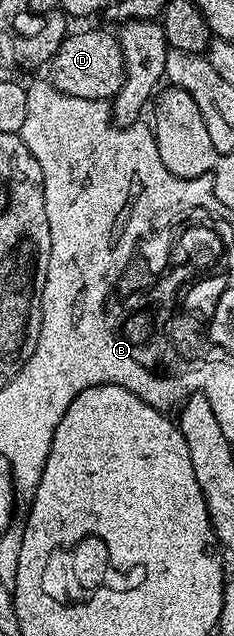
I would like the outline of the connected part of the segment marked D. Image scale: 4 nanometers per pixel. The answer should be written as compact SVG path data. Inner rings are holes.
M78 31L67 34L48 64L48 81L60 93L85 99L113 100L126 76L124 53L117 38L106 31Z

